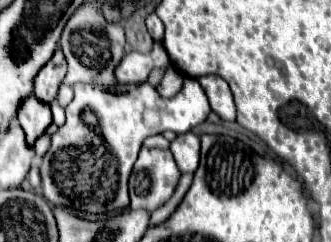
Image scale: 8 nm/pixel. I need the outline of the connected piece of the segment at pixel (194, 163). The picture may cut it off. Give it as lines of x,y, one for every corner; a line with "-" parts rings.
193,132
179,134
171,142
171,152
173,152
173,158
183,174
195,172
199,166
199,136

